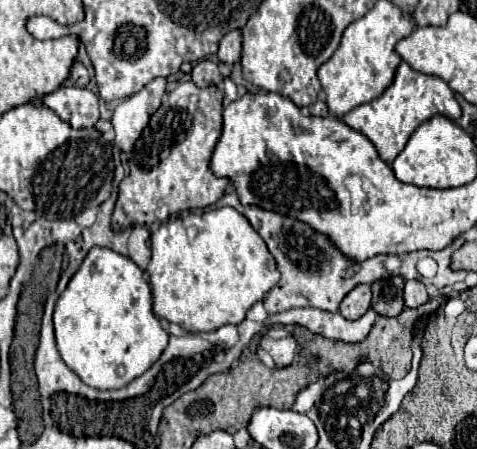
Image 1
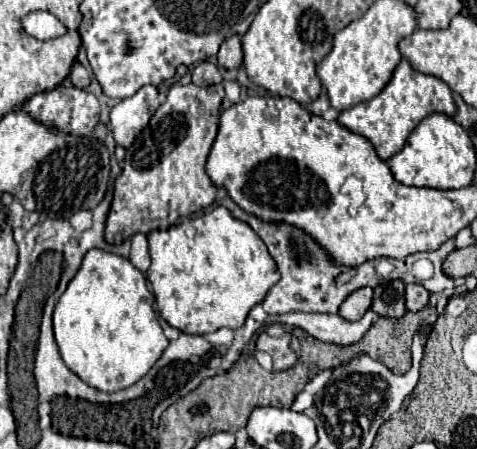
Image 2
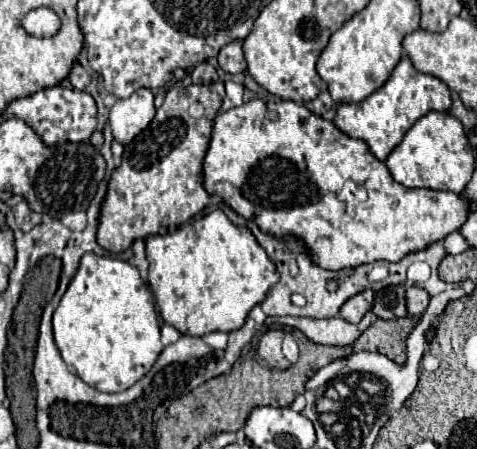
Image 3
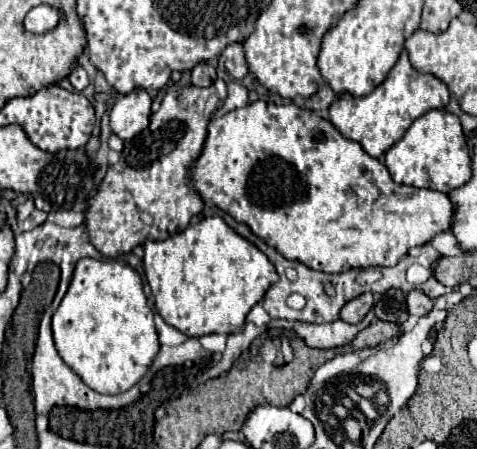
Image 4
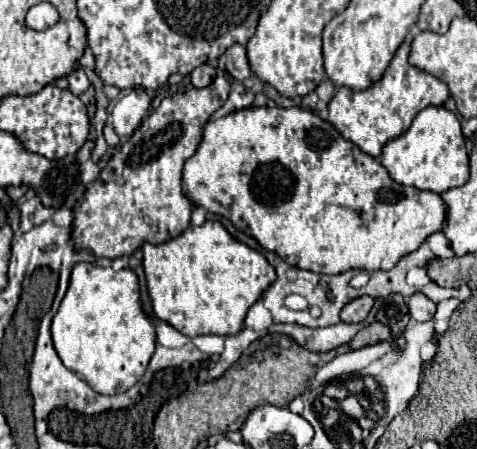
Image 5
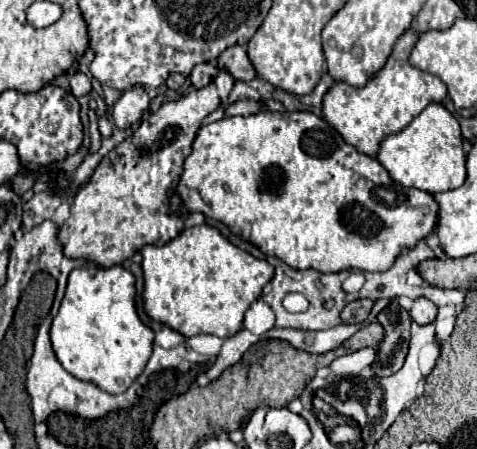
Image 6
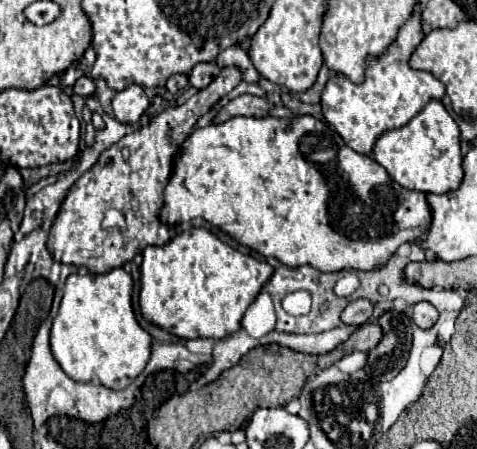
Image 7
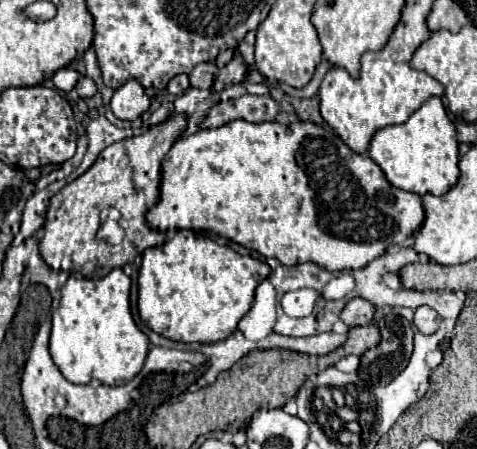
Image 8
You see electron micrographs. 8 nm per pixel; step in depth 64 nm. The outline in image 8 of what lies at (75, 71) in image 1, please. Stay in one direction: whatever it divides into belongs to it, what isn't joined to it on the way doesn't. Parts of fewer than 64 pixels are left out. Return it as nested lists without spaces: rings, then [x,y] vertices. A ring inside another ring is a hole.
[[[88,76],[80,78],[80,80],[78,80],[78,84],[76,84],[76,92],[78,92],[78,96],[80,96],[80,98],[94,96],[94,94],[96,94],[96,84],[94,84],[94,80],[92,80],[92,78],[88,78]]]

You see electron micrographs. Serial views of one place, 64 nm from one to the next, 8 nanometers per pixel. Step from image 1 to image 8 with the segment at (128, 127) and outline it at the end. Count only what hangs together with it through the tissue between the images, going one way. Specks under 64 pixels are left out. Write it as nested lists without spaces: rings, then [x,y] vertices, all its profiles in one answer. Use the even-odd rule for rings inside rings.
[[[128,80],[120,86],[112,96],[112,112],[120,120],[136,120],[150,107],[150,98],[144,92],[142,84],[136,80]]]

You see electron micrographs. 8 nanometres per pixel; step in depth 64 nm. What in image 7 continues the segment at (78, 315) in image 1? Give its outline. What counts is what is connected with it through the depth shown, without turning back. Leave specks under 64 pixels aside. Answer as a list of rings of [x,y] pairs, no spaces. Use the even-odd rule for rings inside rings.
[[[114,268],[106,274],[70,274],[64,286],[64,298],[60,302],[60,310],[54,318],[50,332],[50,346],[56,362],[62,370],[78,382],[98,380],[102,386],[110,390],[124,390],[134,382],[134,378],[144,370],[150,360],[150,344],[152,336],[138,324],[132,310],[132,276],[124,268]]]

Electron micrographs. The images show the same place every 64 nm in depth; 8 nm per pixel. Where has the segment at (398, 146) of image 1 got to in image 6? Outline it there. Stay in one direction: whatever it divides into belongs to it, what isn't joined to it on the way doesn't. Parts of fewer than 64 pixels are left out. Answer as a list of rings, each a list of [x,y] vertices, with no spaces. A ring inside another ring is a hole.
[[[412,30],[402,34],[400,40],[396,42],[388,62],[384,64],[384,68],[364,88],[336,82],[330,88],[330,92],[324,96],[326,122],[334,130],[338,130],[340,136],[362,154],[376,156],[380,142],[386,136],[404,130],[412,122],[412,118],[416,118],[428,104],[442,102],[448,94],[446,84],[438,76],[432,76],[428,72],[422,72],[422,70],[410,66],[408,58],[416,44],[416,38],[418,38],[418,34]]]

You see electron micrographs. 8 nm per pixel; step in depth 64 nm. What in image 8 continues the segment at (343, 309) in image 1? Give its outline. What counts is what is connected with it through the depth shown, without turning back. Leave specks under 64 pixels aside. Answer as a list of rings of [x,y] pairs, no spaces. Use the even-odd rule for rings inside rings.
[[[354,298],[354,300],[350,300],[350,302],[344,306],[342,316],[340,316],[340,320],[342,320],[346,326],[350,326],[350,328],[366,326],[366,324],[372,322],[372,318],[374,318],[374,306],[372,306],[368,300],[364,300],[364,298]]]

